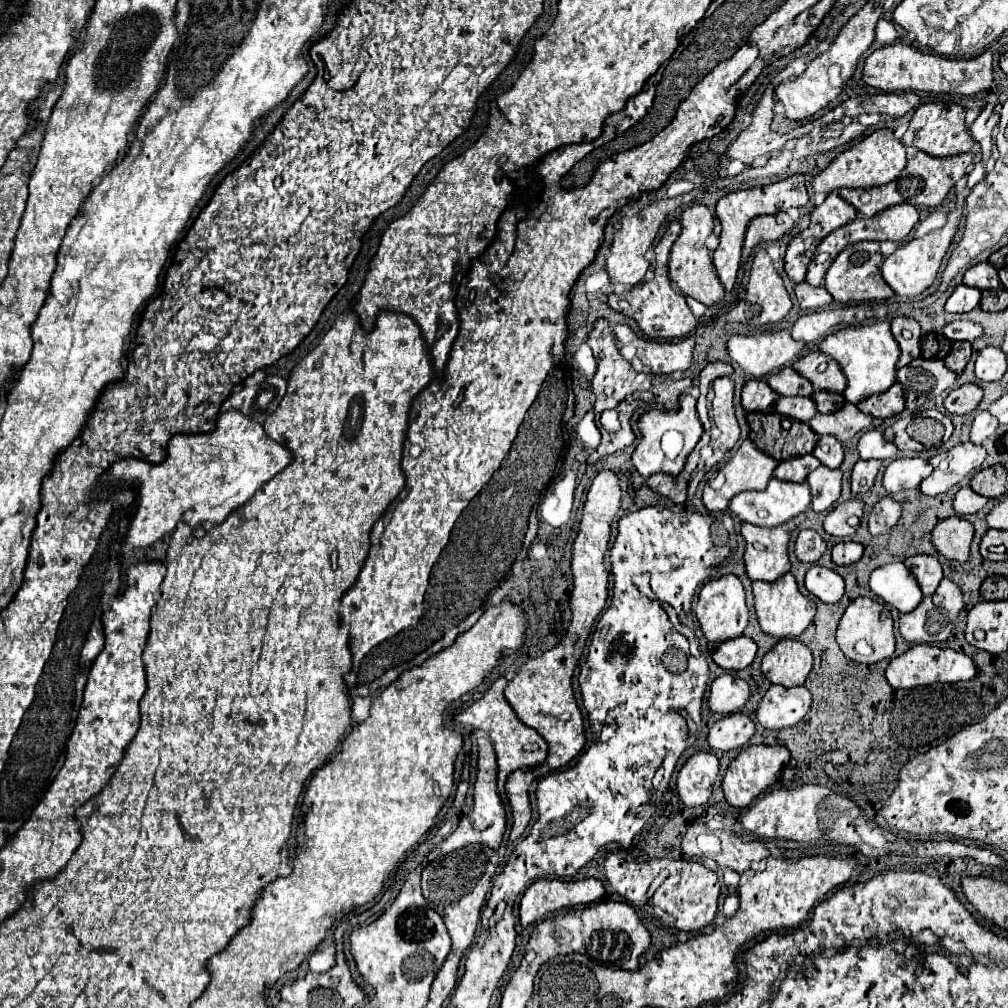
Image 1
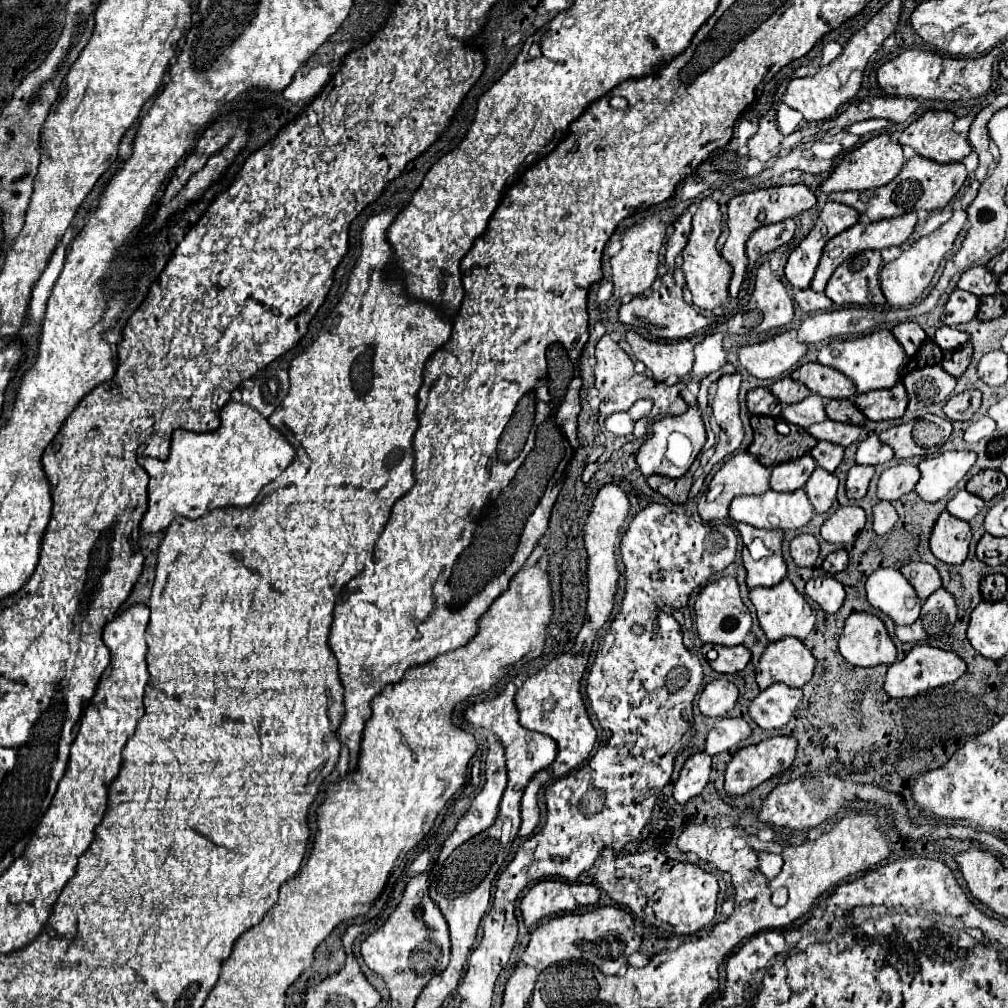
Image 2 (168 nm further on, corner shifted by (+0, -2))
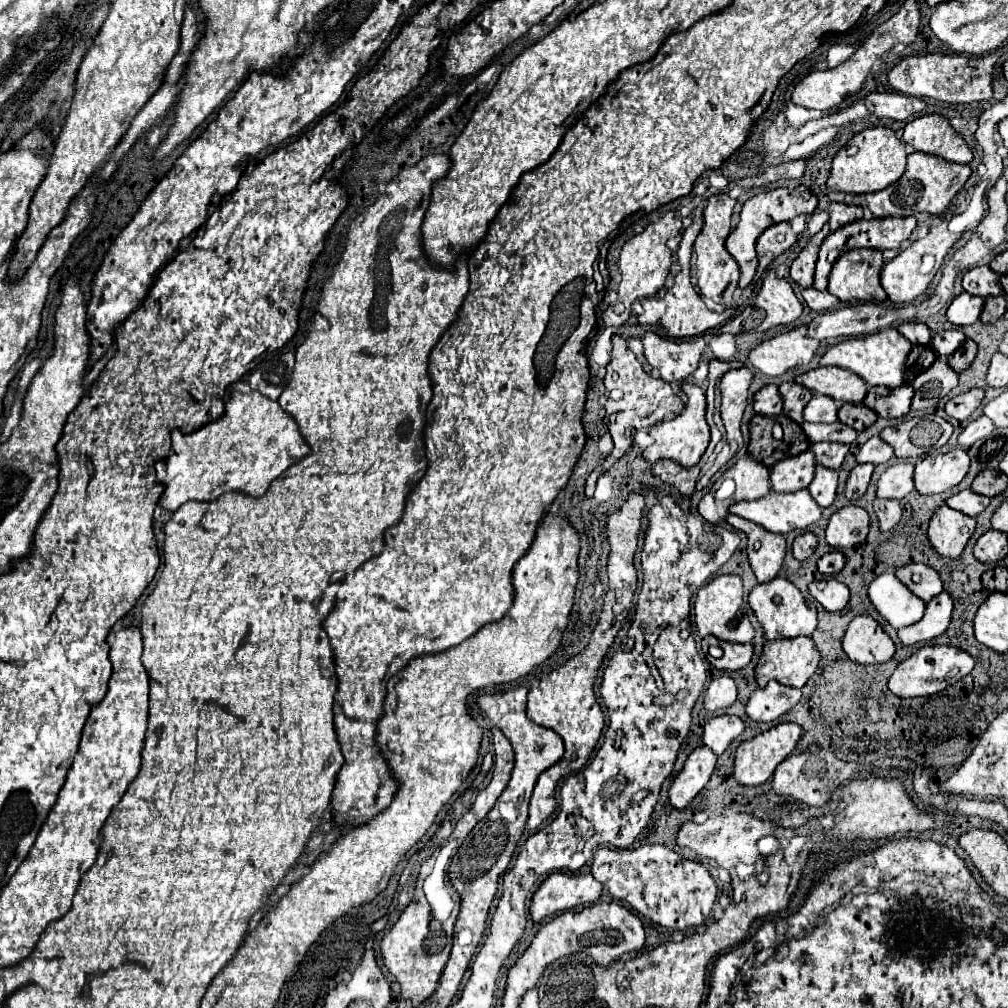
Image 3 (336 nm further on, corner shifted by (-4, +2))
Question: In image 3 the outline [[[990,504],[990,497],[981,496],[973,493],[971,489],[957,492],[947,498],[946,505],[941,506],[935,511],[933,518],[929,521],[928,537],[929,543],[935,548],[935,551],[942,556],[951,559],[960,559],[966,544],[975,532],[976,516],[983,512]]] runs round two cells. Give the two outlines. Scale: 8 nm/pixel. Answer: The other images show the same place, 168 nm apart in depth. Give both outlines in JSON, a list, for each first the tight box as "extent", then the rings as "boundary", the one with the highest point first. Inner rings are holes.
[{"extent":[946,489,990,517],"boundary":[[[971,489],[957,492],[947,498],[946,505],[953,510],[963,512],[966,516],[976,517],[983,512],[990,504],[990,497],[981,496],[981,494],[973,493]]]},{"extent":[929,505,976,559],"boundary":[[[944,505],[929,521],[929,543],[935,551],[951,559],[960,559],[966,544],[975,532],[976,518]]]}]

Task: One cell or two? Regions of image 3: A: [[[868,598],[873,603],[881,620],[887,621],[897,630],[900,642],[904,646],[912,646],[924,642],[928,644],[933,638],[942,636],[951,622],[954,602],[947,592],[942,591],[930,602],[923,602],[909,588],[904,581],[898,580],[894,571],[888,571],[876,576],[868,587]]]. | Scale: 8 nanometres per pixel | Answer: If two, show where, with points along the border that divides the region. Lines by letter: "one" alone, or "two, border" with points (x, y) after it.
A: two, border (926, 603), (923, 614), (917, 621), (900, 627), (897, 630)

